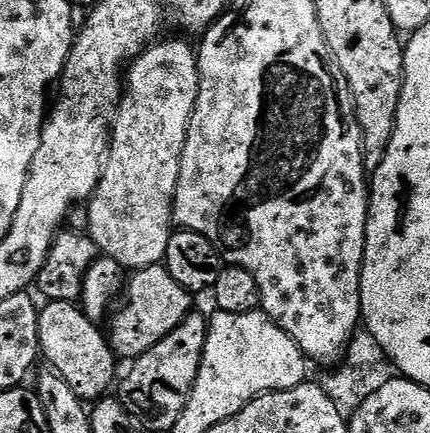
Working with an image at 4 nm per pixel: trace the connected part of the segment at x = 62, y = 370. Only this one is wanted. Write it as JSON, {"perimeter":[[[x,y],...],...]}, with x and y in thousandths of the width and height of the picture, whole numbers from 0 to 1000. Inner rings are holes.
{"perimeter":[[[109,697],[91,721],[91,804],[105,836],[109,827],[107,843],[130,855],[151,887],[205,933],[237,921],[272,882],[272,820],[258,806],[251,774],[230,760],[170,697]]]}

